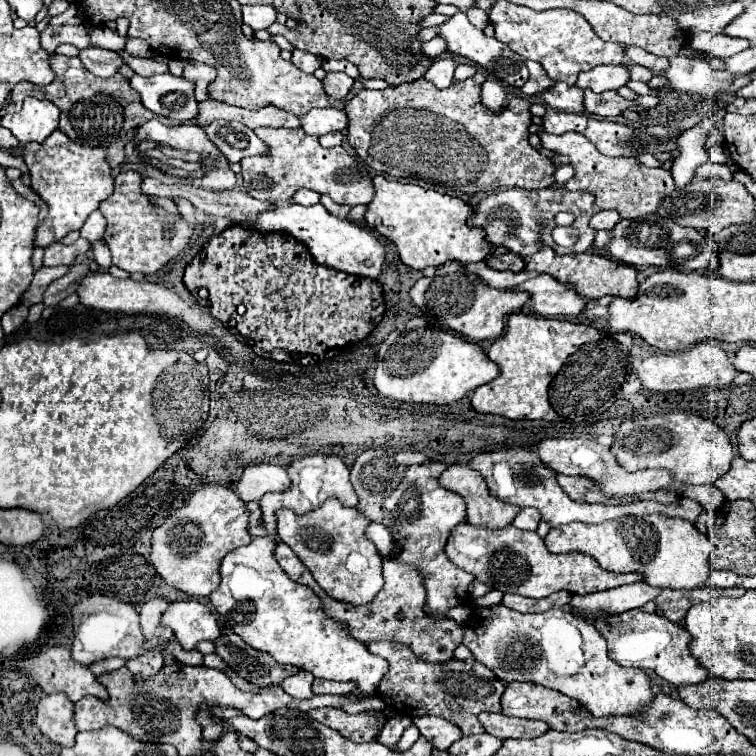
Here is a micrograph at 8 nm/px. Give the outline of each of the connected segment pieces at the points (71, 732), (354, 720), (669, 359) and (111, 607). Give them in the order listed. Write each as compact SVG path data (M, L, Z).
M64 693L48 695L38 703L34 723L54 743L60 743L62 747L72 747L74 737L78 733L72 721L72 713L74 703L68 699L68 695Z
M322 707L322 709L314 709L310 711L310 715L328 725L330 729L338 731L342 737L354 741L354 743L368 743L376 739L376 733L380 733L380 729L384 727L386 719L382 711L376 713L358 713L358 715L348 715L340 709L334 707Z
M716 341L696 343L694 347L680 351L680 353L654 353L646 357L636 371L644 389L660 391L660 393L688 391L688 389L698 389L698 387L724 387L732 383L732 379L738 373L740 371L734 369L726 351Z
M92 595L80 601L72 611L72 619L74 619L72 659L86 667L98 663L100 659L120 657L128 661L146 653L162 653L168 647L168 641L162 639L156 647L144 649L144 635L138 625L138 611L130 603L122 603L104 595Z

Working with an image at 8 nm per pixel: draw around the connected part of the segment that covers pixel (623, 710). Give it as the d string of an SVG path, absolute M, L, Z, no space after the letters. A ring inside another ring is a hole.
M494 605L490 609L480 609L474 613L474 619L464 627L464 645L472 651L474 659L484 663L488 669L496 673L496 677L504 683L514 681L532 681L550 689L556 689L576 701L592 713L594 717L610 717L610 715L632 715L638 717L652 703L654 691L650 677L636 667L620 667L616 665L606 651L606 641L600 631L572 615L564 609L550 609L546 613L518 613L504 605Z

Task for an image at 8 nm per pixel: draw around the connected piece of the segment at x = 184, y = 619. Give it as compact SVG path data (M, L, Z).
M194 599L172 601L162 615L162 623L174 631L176 641L186 651L196 651L200 641L214 641L220 635L212 611Z

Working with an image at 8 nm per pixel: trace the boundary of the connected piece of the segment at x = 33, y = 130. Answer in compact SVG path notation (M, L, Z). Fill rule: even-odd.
M26 97L20 113L8 113L2 117L2 127L10 129L12 135L24 143L42 143L58 127L60 109L50 101Z

